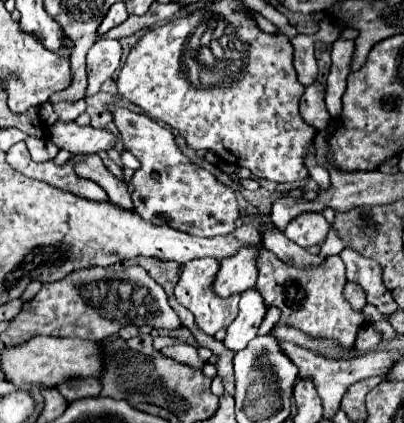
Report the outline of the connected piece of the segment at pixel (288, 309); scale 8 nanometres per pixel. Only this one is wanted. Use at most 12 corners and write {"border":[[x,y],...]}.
{"border":[[268,249],[256,289],[280,323],[354,345],[364,325],[342,297],[338,255],[300,269]]}

